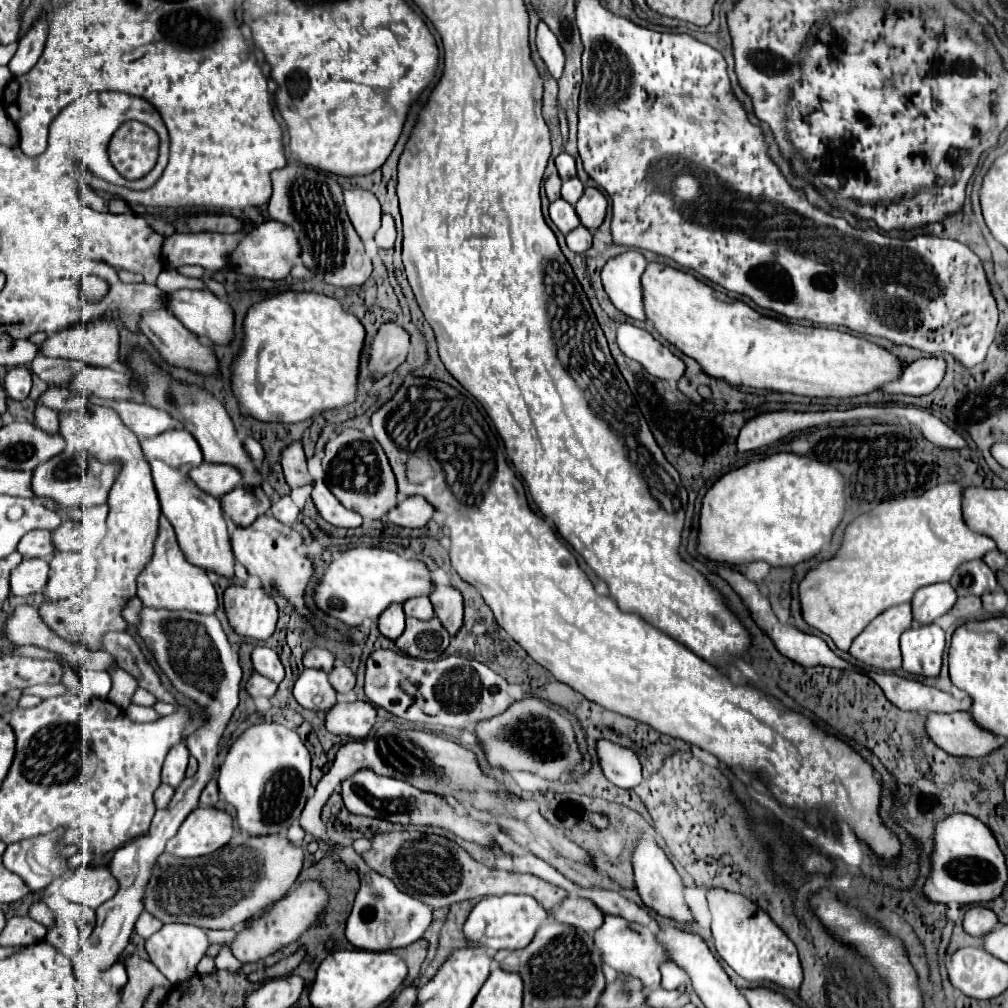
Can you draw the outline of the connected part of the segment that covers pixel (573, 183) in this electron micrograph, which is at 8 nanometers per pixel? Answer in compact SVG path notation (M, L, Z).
M578 177L562 183L562 199L566 199L570 205L576 205L576 201L582 197L582 191L584 191L584 185L580 183Z

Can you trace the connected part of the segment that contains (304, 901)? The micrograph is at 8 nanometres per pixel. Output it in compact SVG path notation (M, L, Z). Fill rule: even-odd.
M314 879L300 881L298 885L290 889L290 893L286 893L286 897L272 903L272 907L262 917L250 921L246 927L236 931L236 937L230 943L232 955L238 957L238 961L244 965L266 959L268 955L294 943L304 931L308 931L324 913L324 909L328 907L328 901L330 901L330 895L320 881L314 881Z

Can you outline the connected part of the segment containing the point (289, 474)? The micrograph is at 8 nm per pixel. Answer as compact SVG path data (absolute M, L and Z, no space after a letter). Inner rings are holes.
M296 441L292 445L288 445L282 453L282 467L284 467L284 477L286 483L296 489L296 487L306 487L306 485L314 485L314 479L310 477L308 469L306 469L306 457L302 451L302 443Z

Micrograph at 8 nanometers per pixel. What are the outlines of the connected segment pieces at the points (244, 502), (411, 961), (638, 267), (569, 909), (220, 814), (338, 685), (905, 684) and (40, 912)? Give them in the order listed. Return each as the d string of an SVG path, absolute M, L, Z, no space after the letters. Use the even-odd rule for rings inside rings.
M236 487L222 497L222 509L232 523L250 525L270 509L270 497L260 487Z
M418 939L414 941L412 945L404 947L404 949L398 949L394 953L398 953L400 957L404 957L404 963L408 965L408 977L406 977L406 985L410 985L418 975L420 975L420 965L426 957L426 951L428 951L428 943L424 939Z
M626 251L612 257L612 261L608 261L602 269L602 285L614 307L640 321L646 319L640 287L646 263L648 261L640 251Z
M568 897L552 911L552 917L560 923L568 923L584 931L596 931L604 923L604 913L590 899L582 897Z
M196 807L180 825L166 851L176 857L202 857L224 847L234 833L230 813L214 807Z
M336 665L330 673L330 685L336 689L336 693L348 693L354 689L356 675L346 665Z
M874 673L874 679L884 691L886 699L902 711L954 713L954 711L970 711L972 705L970 697L956 699L940 689L898 677L894 673Z
M36 901L36 903L32 903L28 907L28 917L38 921L38 923L42 923L44 927L50 927L52 921L54 921L54 913L42 901Z

